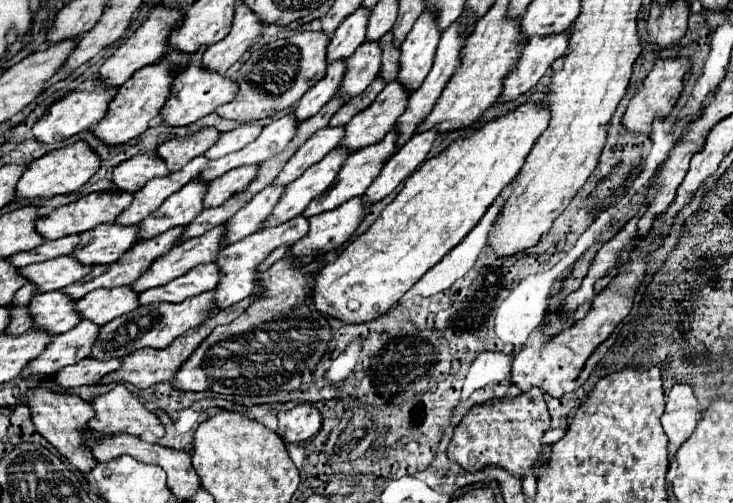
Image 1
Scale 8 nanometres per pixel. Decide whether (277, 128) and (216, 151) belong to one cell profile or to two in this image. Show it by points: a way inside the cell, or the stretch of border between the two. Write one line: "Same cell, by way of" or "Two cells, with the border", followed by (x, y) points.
Two cells, with the border (209, 160), (221, 159), (255, 141), (260, 136), (264, 123)

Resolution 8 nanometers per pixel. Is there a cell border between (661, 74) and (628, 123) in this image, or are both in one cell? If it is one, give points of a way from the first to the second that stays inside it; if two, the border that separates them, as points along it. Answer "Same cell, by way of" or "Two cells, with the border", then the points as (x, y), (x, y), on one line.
Same cell, by way of (642, 95)

